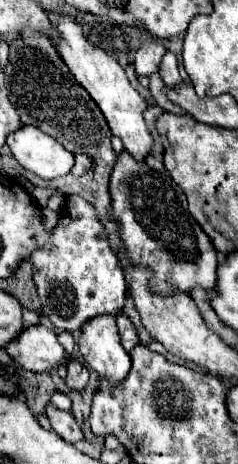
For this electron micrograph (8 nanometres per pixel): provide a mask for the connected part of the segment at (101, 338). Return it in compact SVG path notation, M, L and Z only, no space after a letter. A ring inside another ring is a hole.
M96 316L96 320L88 320L82 328L80 352L102 380L122 384L130 372L130 356L120 344L116 316Z

